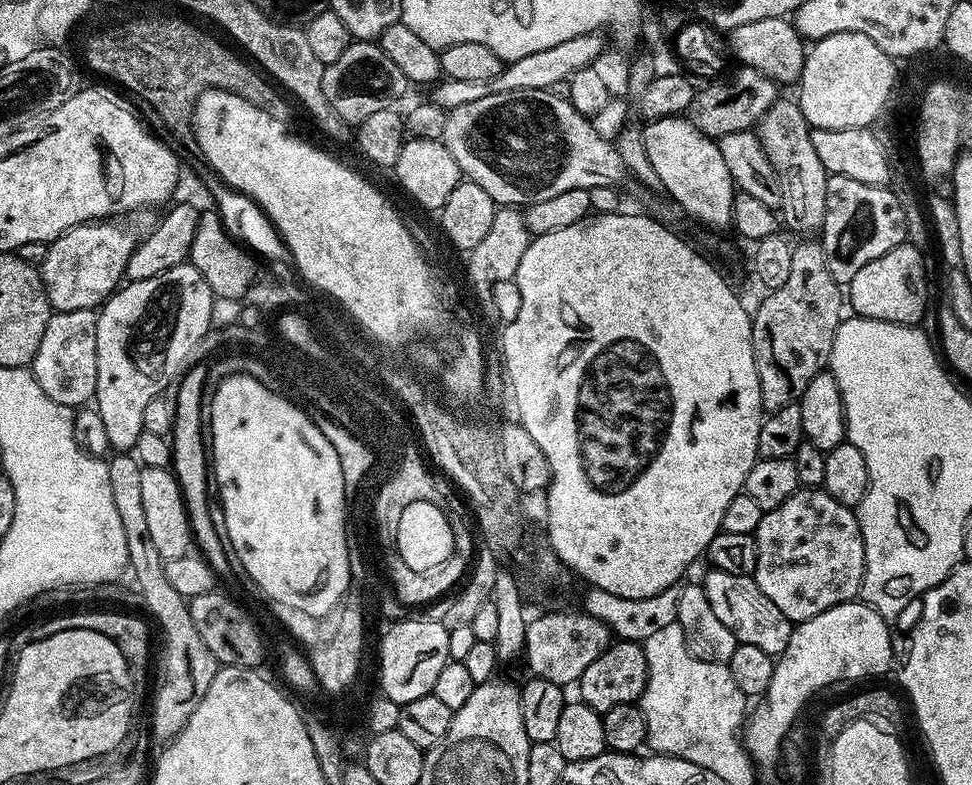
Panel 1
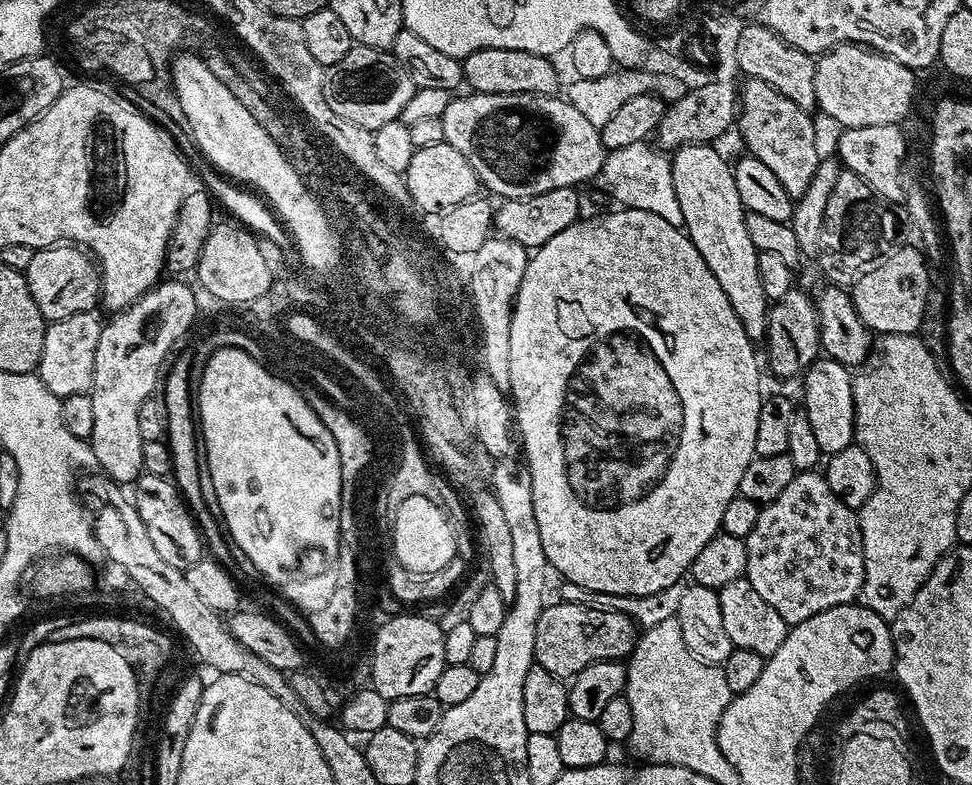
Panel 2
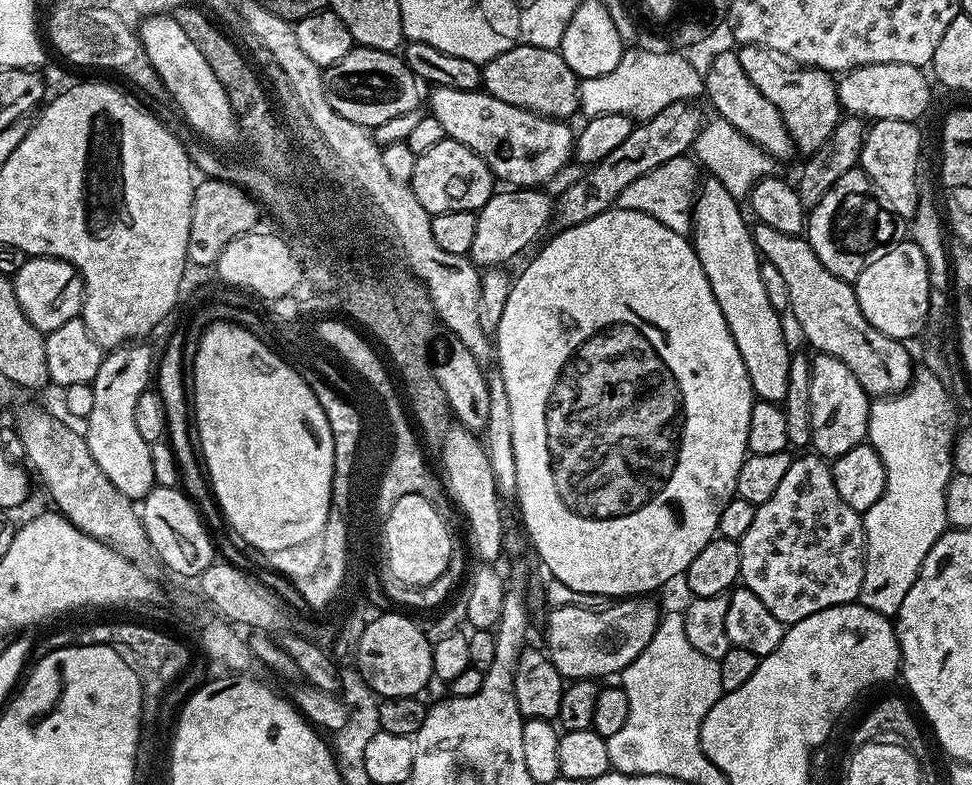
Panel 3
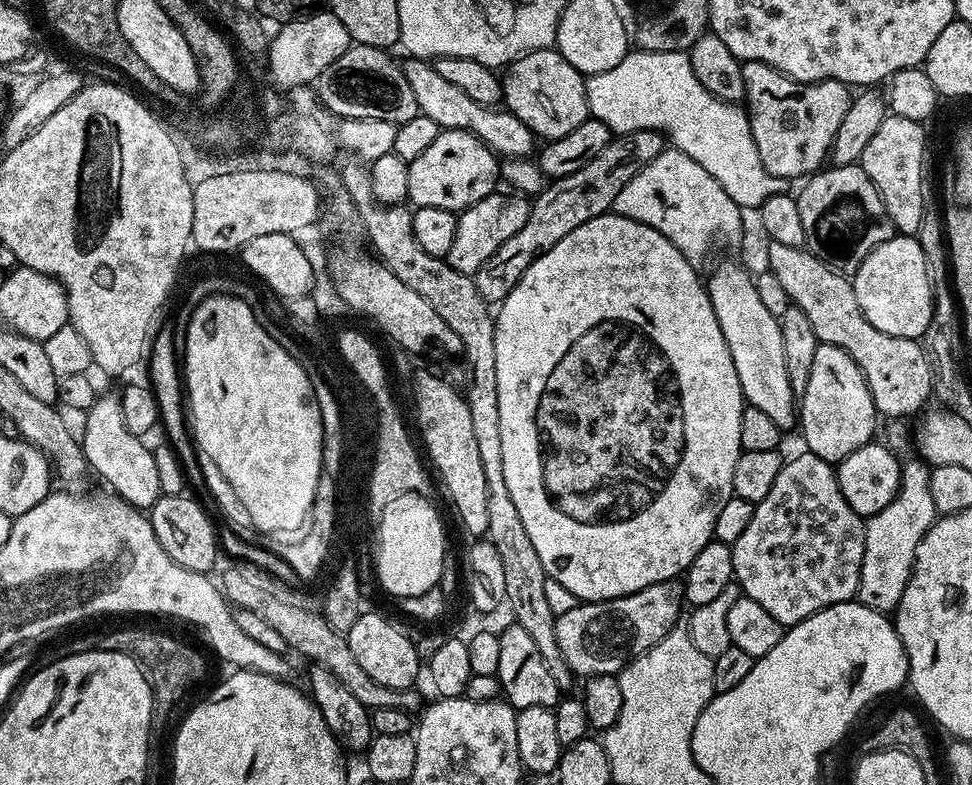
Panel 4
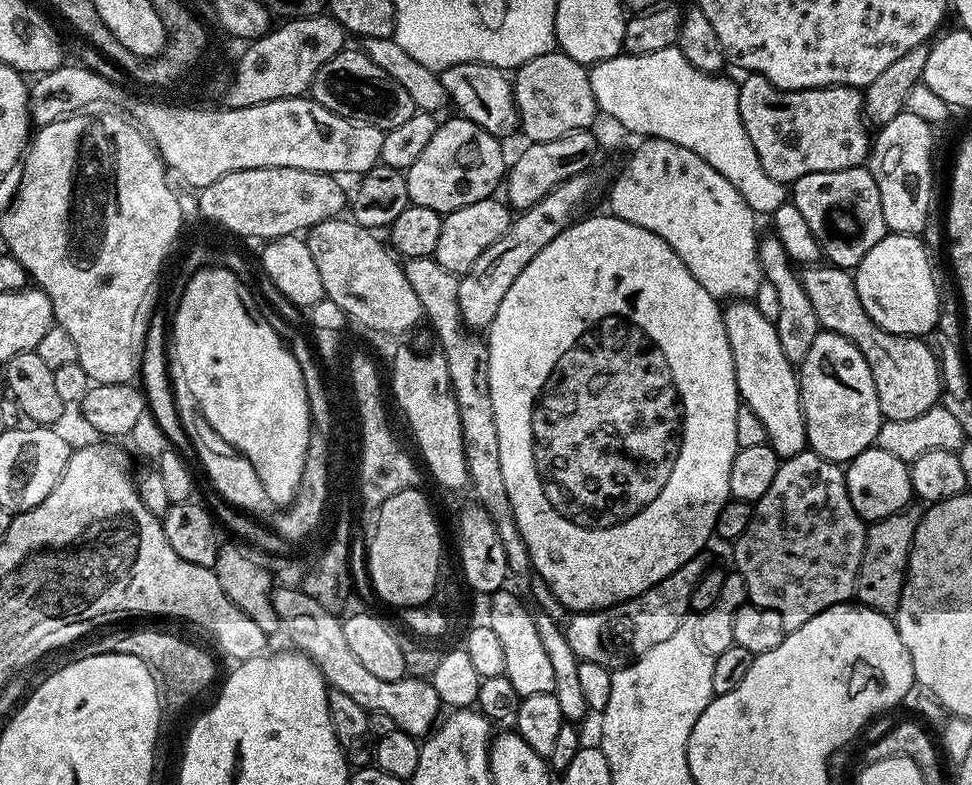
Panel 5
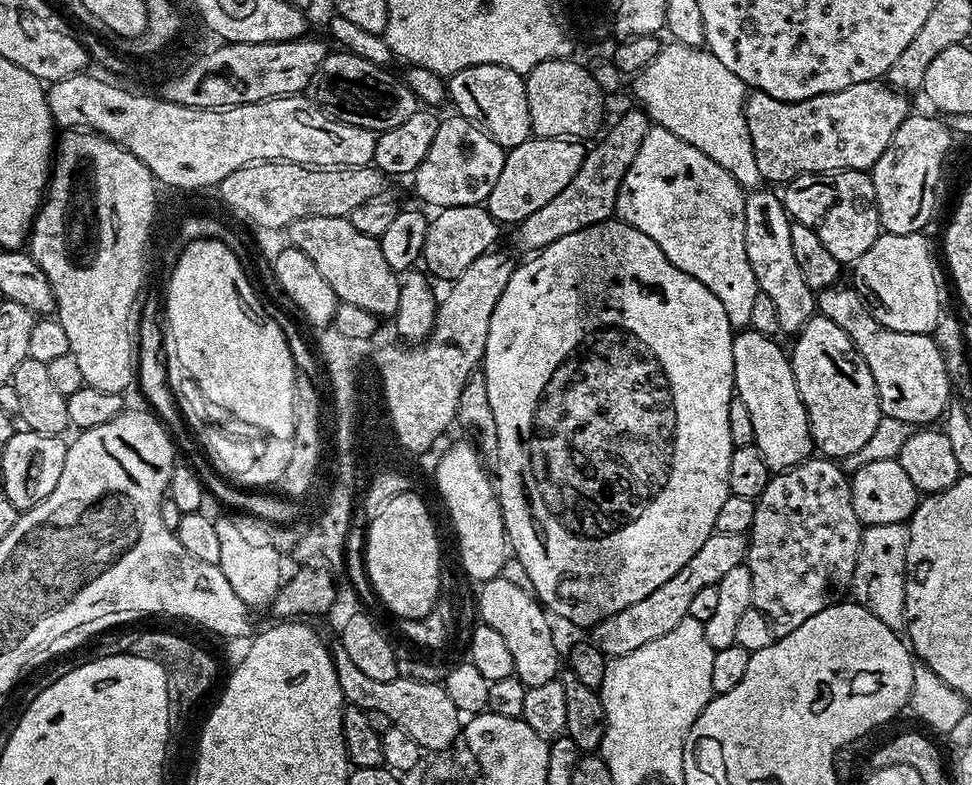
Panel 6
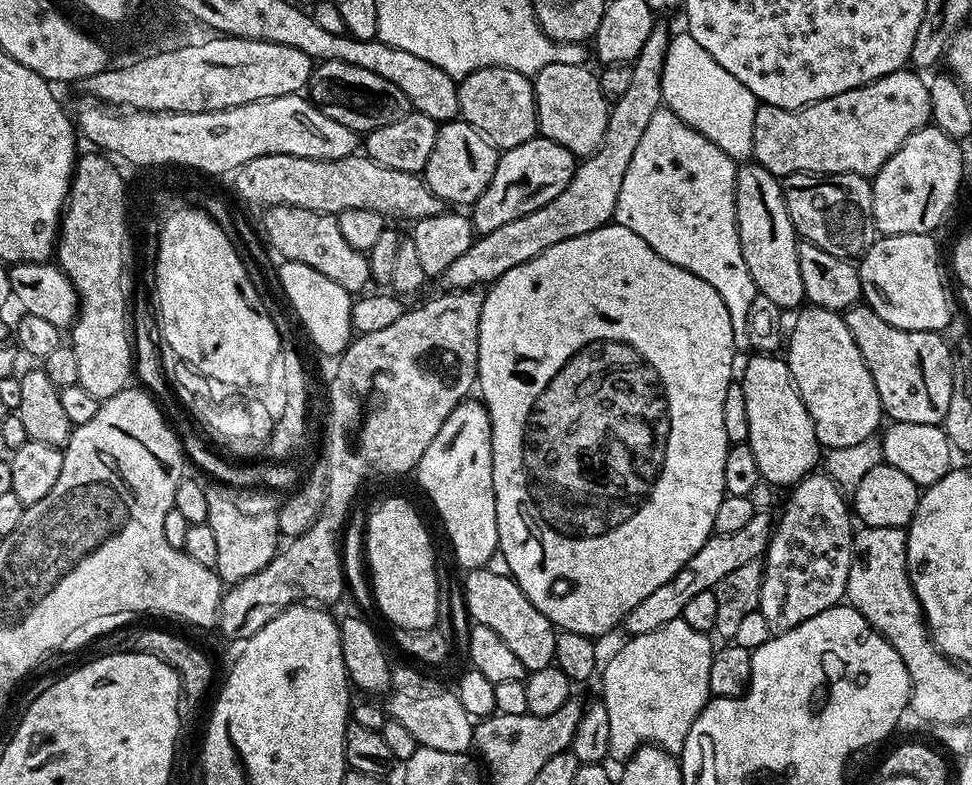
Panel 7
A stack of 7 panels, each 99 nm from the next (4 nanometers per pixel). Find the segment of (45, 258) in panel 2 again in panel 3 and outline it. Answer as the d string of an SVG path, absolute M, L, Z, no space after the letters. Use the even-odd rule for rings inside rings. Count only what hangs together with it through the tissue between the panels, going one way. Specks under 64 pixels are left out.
M30 256L27 257L15 276L11 277L14 286L14 294L18 298L18 306L30 318L34 327L42 333L53 332L62 326L62 322L70 322L81 315L84 307L84 280L80 277L80 272L70 262L65 260L55 260L53 256Z

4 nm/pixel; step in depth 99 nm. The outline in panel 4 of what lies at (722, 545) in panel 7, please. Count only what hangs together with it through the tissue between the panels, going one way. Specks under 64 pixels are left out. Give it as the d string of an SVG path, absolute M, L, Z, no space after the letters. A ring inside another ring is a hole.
M667 580L654 586L646 586L646 590L638 590L629 596L614 598L613 600L594 600L591 602L578 602L572 610L556 618L556 637L558 650L562 650L562 658L570 666L570 670L577 677L590 676L616 676L630 661L650 651L656 643L671 628L677 627L682 605L682 588L676 580Z

